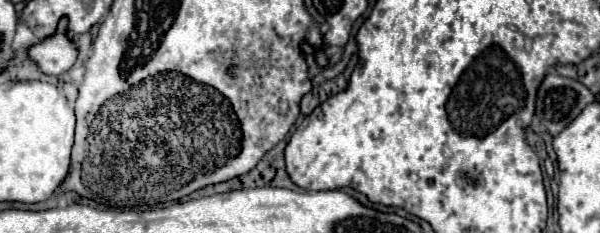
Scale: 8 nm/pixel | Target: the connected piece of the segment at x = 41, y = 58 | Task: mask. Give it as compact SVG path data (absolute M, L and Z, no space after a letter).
M61 19L57 35L31 47L31 51L29 51L31 59L35 59L39 63L43 73L61 75L61 73L69 71L77 59L75 43L63 35L65 27L67 27L67 19Z

